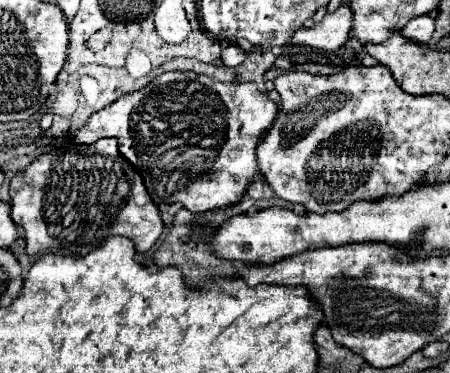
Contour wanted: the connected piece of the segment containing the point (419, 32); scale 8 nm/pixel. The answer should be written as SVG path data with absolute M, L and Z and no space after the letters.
M418 16L418 18L412 18L402 30L400 34L416 44L428 44L430 38L432 38L432 32L434 32L434 20L430 16Z

